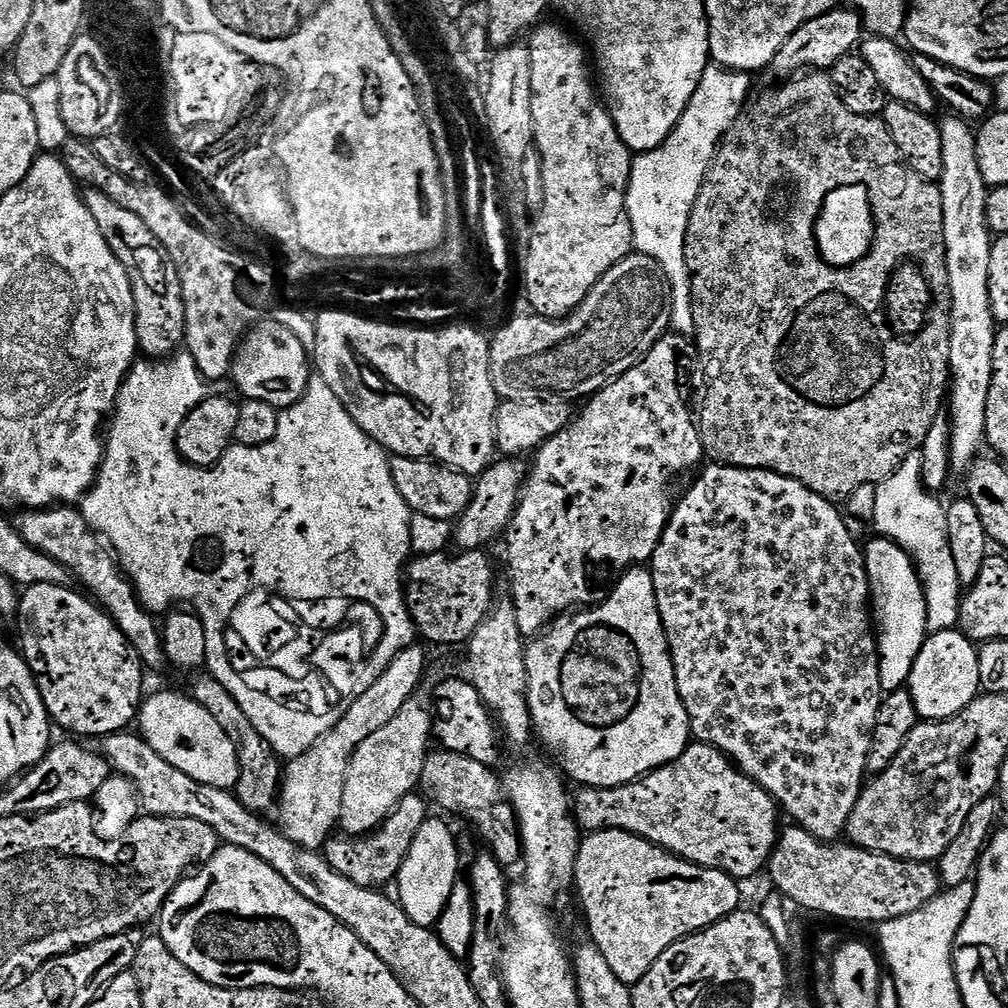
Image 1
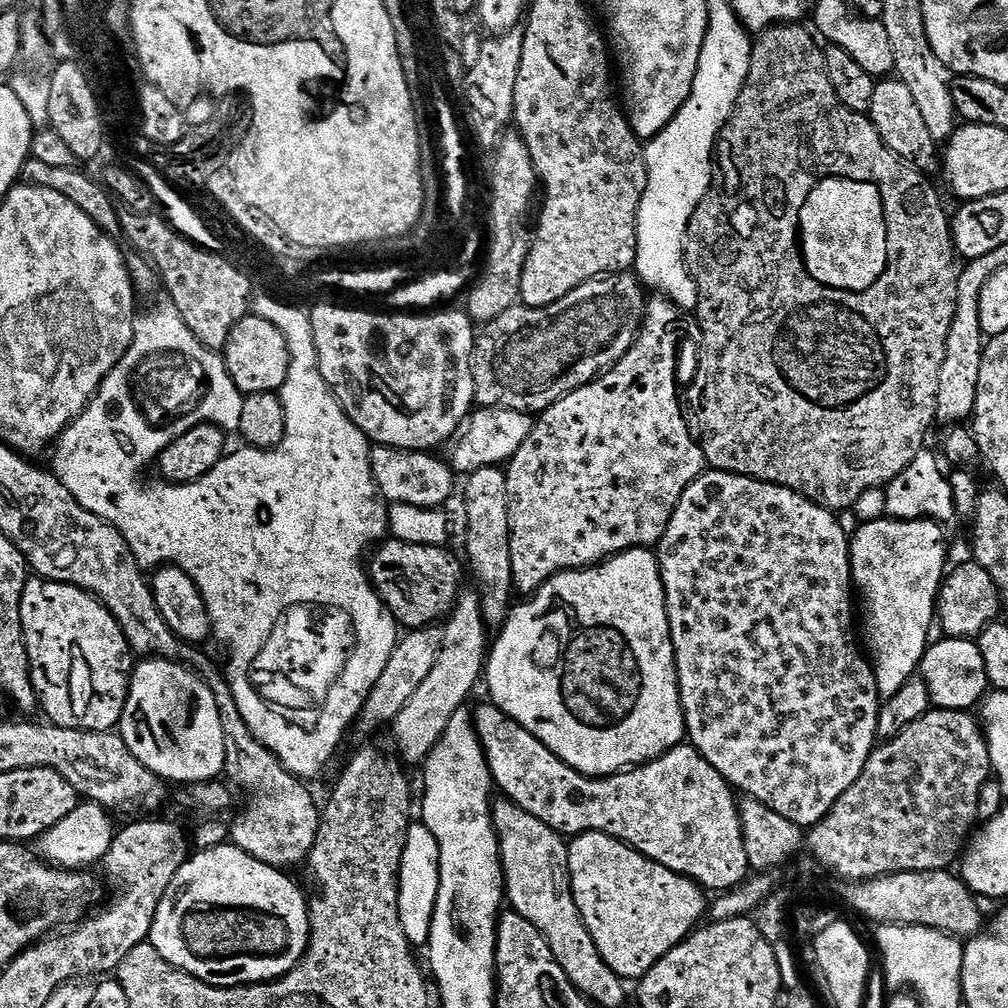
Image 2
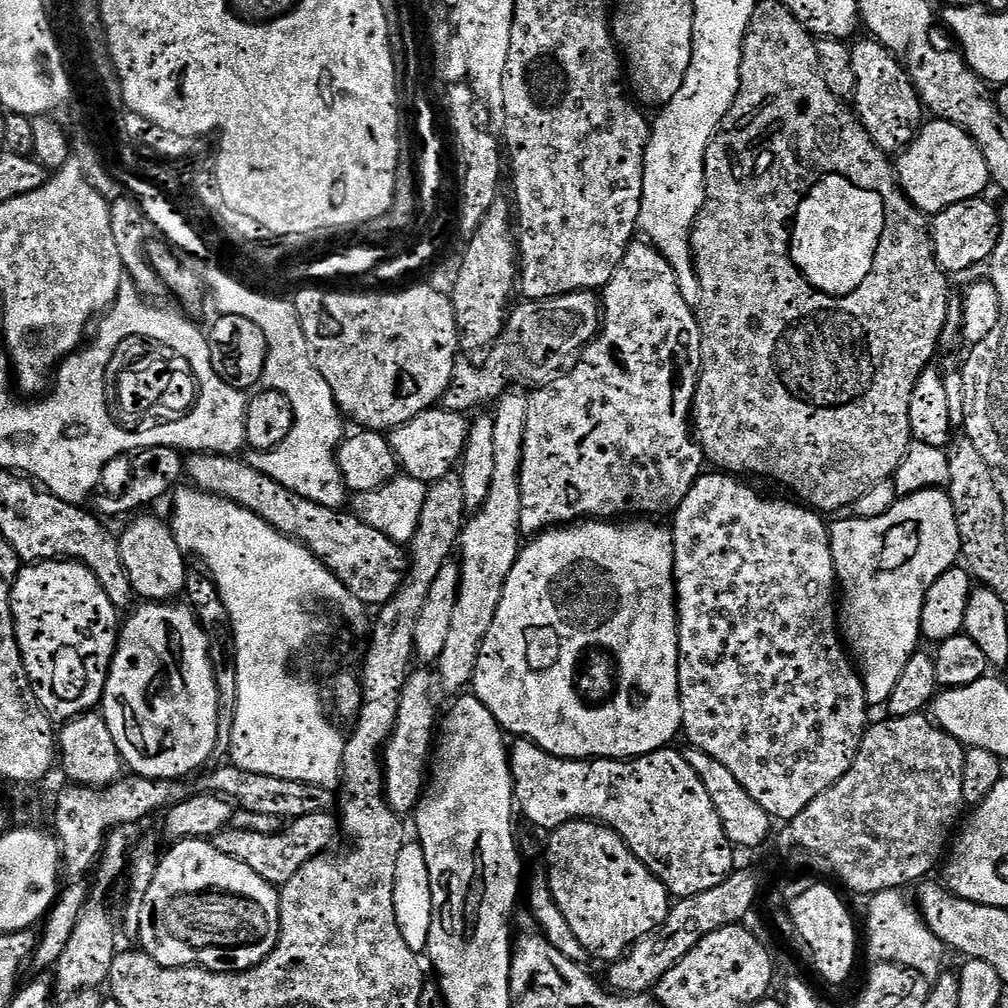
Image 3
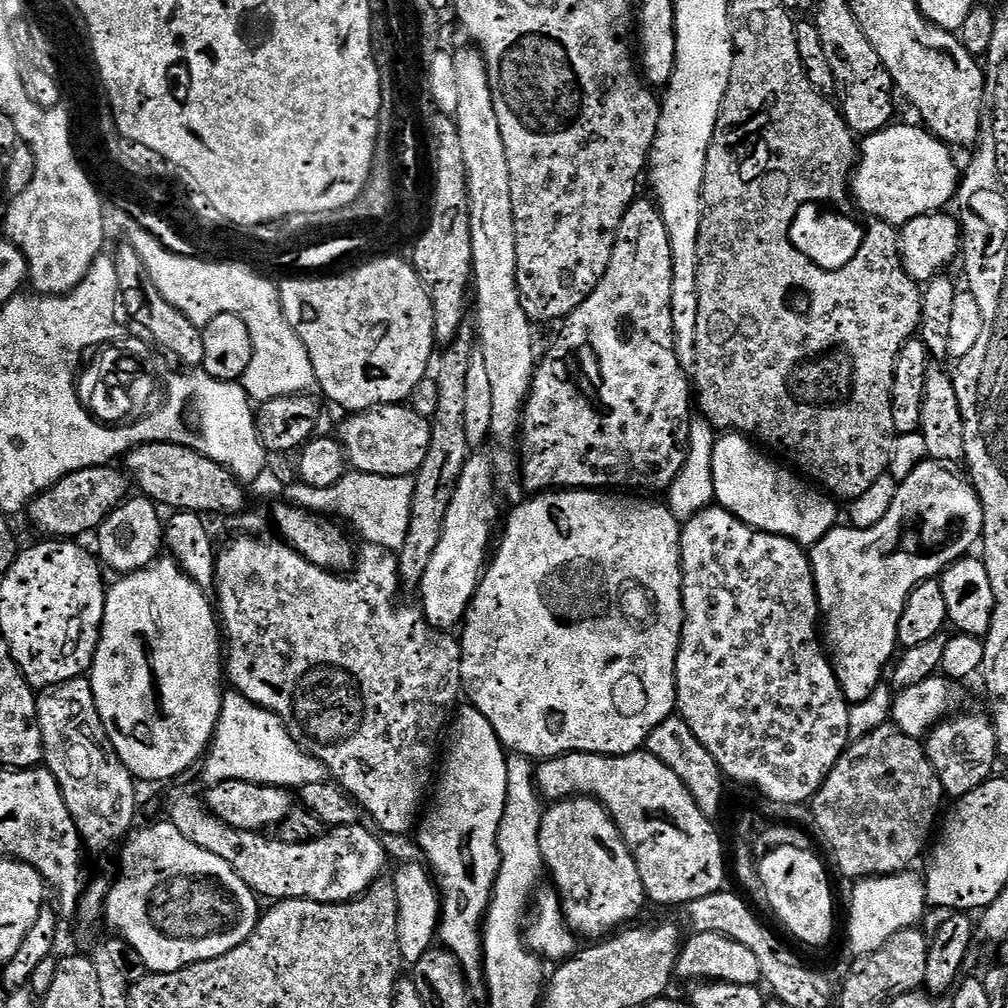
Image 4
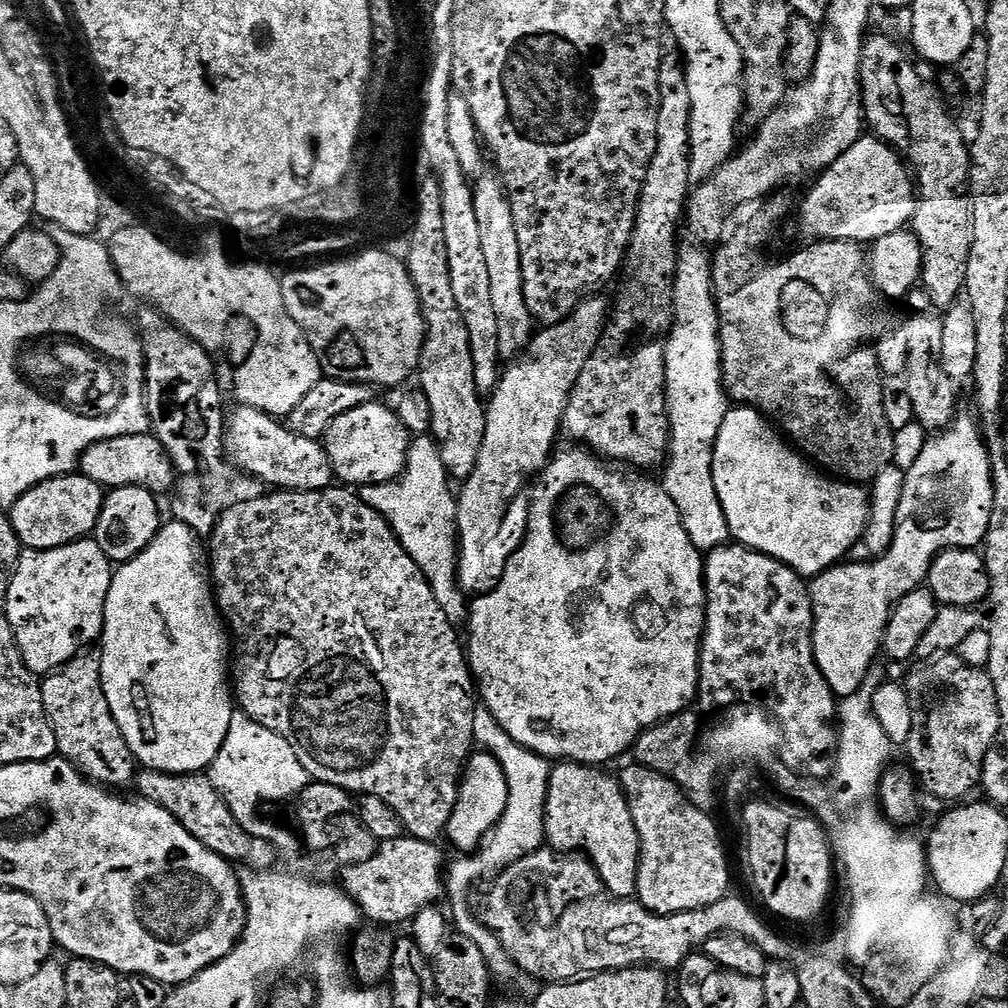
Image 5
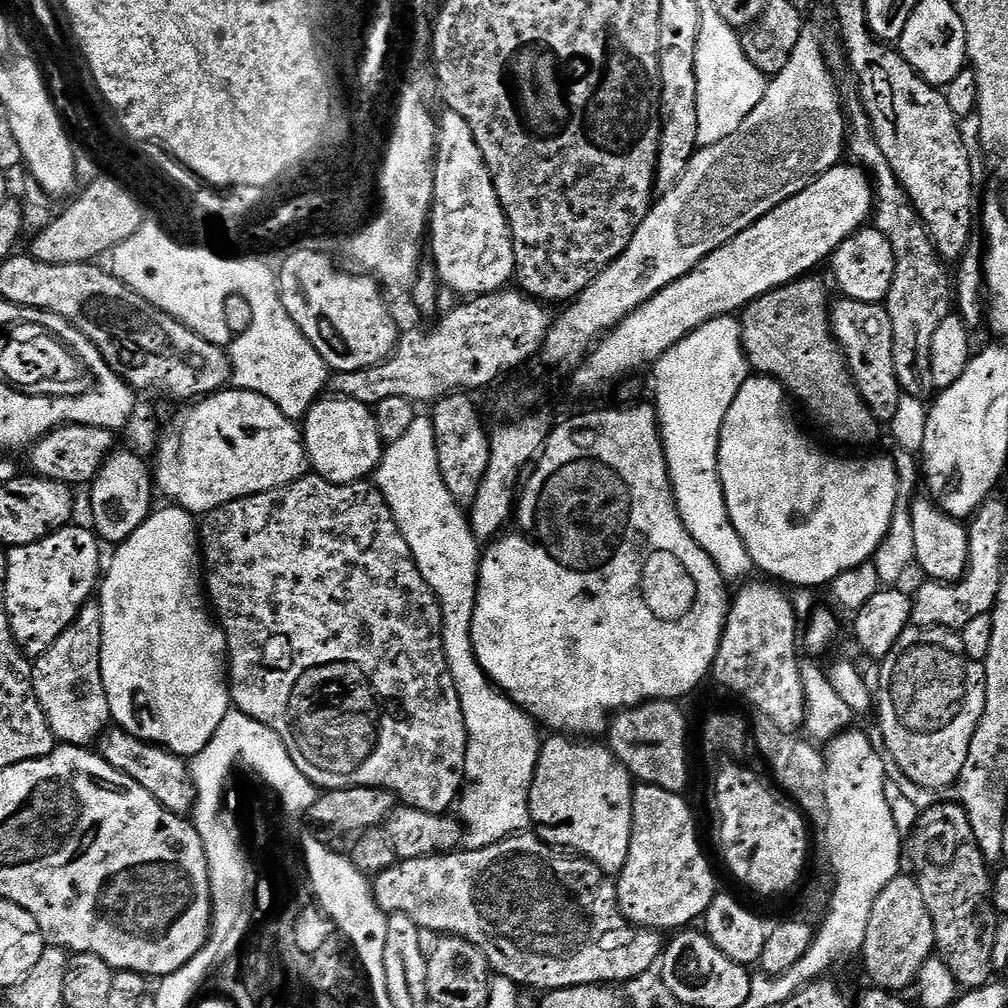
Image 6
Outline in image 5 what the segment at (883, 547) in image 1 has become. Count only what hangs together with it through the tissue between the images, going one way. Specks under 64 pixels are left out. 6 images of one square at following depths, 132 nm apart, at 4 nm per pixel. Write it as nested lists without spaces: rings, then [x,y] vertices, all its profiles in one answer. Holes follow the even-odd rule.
[[[960,414],[939,434],[925,439],[922,454],[918,454],[918,462],[905,471],[896,525],[892,528],[892,541],[888,549],[879,553],[875,557],[877,560],[869,564],[841,562],[811,577],[812,613],[816,619],[812,627],[814,658],[836,697],[843,698],[860,691],[866,674],[881,655],[884,627],[888,624],[889,614],[902,597],[927,581],[933,560],[949,548],[976,550],[983,545],[991,513],[992,472],[984,437],[975,415]]]

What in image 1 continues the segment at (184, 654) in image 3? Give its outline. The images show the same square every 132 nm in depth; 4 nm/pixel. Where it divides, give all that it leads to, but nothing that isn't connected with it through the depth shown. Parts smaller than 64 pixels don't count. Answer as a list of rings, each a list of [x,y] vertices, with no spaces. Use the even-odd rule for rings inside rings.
[[[156,692],[147,697],[141,703],[138,713],[139,735],[143,736],[151,748],[158,750],[158,754],[162,758],[166,758],[166,762],[170,762],[170,766],[178,766],[178,770],[182,770],[182,774],[190,774],[190,778],[194,778],[194,782],[202,782],[206,786],[218,786],[229,790],[235,789],[238,782],[238,754],[234,742],[230,742],[230,738],[226,734],[226,730],[222,730],[222,726],[218,726],[218,722],[214,722],[214,714],[210,714],[210,710],[206,710],[198,701],[192,699],[191,695],[180,692]]]

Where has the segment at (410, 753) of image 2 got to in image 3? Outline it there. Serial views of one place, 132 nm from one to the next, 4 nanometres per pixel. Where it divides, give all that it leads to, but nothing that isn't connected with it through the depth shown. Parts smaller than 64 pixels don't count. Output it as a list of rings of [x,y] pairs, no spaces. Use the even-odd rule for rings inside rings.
[[[505,394],[495,401],[494,415],[494,482],[490,482],[488,497],[479,507],[476,517],[464,525],[458,545],[460,565],[460,593],[454,606],[454,619],[450,622],[450,635],[446,647],[438,661],[440,676],[450,691],[459,693],[471,685],[476,674],[480,648],[484,645],[486,634],[498,614],[502,602],[506,580],[514,570],[514,562],[520,556],[522,533],[520,515],[522,514],[522,494],[520,493],[520,463],[522,446],[526,434],[526,414],[528,396]]]

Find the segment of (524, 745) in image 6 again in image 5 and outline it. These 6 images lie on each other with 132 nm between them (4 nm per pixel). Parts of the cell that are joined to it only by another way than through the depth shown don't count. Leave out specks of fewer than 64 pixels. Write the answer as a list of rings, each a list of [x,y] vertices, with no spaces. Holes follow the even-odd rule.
[[[431,435],[418,436],[408,448],[408,461],[397,480],[385,484],[363,485],[358,494],[379,516],[384,517],[393,534],[399,538],[406,554],[414,558],[414,562],[428,580],[428,585],[434,590],[438,606],[442,606],[442,610],[448,615],[448,623],[460,626],[466,620],[466,596],[456,582],[457,497],[450,489],[444,488],[444,480],[446,481],[446,473],[440,457],[440,445]],[[483,706],[476,708],[472,739],[502,766],[508,783],[508,801],[500,820],[484,835],[479,847],[471,854],[460,858],[464,860],[456,860],[452,864],[452,877],[449,880],[447,877],[446,880],[446,896],[452,899],[452,908],[460,920],[468,916],[467,892],[472,876],[486,875],[488,864],[512,864],[530,852],[537,852],[545,843],[544,807],[548,797],[548,779],[552,773],[549,761],[545,757],[514,742],[514,738],[510,738],[510,734],[506,734],[502,726],[498,726],[494,714],[490,714]]]

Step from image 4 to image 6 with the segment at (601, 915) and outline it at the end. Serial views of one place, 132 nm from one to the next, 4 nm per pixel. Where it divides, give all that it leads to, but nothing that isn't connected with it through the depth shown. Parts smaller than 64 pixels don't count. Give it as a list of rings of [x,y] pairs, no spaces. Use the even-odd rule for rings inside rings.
[[[564,734],[549,737],[541,743],[528,795],[531,827],[548,844],[587,856],[609,877],[619,877],[630,854],[632,776],[603,743],[581,742]]]

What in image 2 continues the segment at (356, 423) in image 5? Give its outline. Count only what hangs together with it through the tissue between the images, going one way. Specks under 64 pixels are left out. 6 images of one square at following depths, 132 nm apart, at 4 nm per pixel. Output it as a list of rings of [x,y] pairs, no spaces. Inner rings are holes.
[[[477,407],[461,424],[458,435],[451,441],[450,467],[453,473],[471,474],[483,468],[507,465],[508,461],[514,458],[514,454],[518,454],[522,442],[526,442],[526,438],[530,438],[533,423],[533,417],[527,412],[509,408]]]

